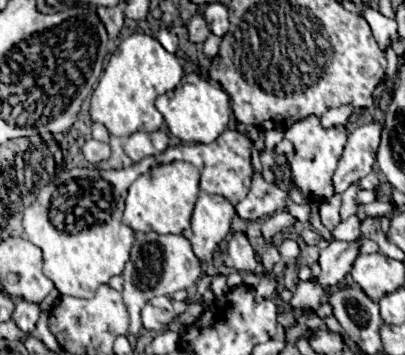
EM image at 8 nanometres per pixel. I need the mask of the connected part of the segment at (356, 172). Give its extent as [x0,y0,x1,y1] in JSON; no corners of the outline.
[332,122,382,194]

